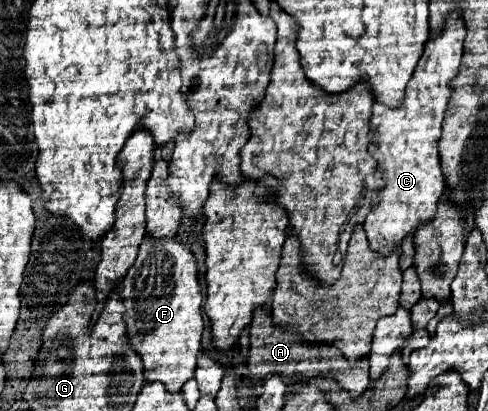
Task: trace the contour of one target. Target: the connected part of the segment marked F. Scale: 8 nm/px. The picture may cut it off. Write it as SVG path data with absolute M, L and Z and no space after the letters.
M145 236L135 264L127 270L127 278L123 278L121 296L127 308L127 334L133 350L141 354L145 380L159 380L169 392L181 390L181 386L195 374L203 334L203 296L197 276L197 260L191 248L177 238L155 242L155 238Z

